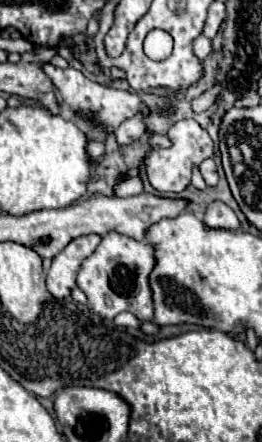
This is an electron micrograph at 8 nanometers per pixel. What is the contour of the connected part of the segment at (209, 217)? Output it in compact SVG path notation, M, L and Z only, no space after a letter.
M214 202L206 210L204 226L206 228L222 228L222 230L238 230L240 222L230 206L226 206L224 202Z

